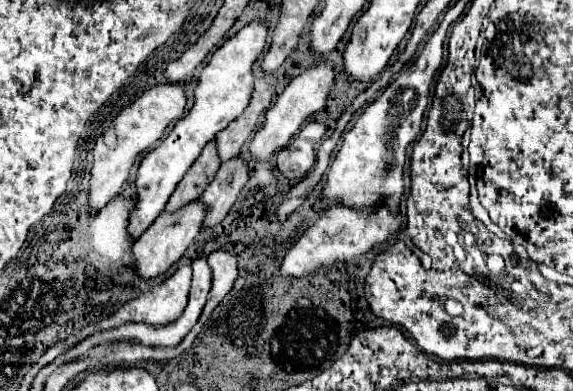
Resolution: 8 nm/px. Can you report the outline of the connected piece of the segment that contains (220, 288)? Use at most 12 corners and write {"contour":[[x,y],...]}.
{"contour":[[227,251],[207,257],[213,271],[213,287],[199,323],[183,339],[177,351],[187,351],[201,327],[233,289],[237,259]]}

